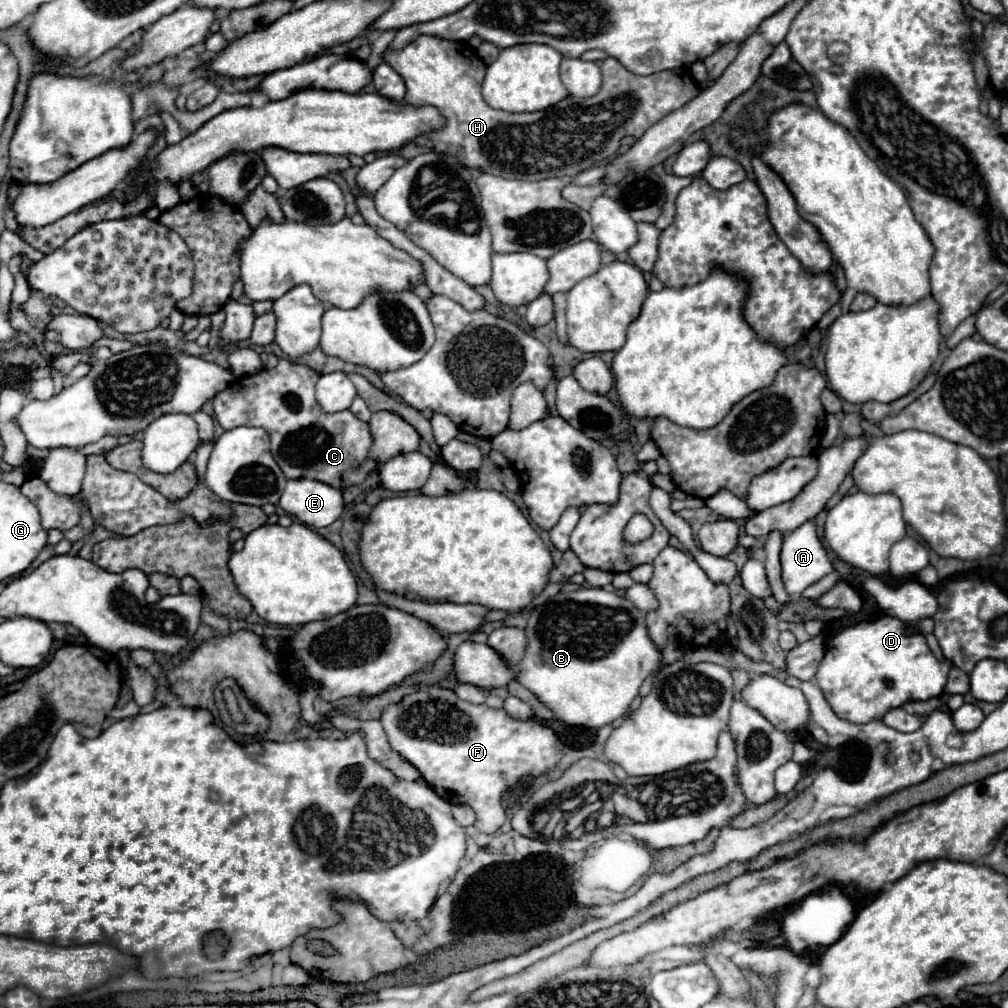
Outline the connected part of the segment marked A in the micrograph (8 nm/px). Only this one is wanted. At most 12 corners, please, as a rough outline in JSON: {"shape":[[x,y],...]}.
{"shape":[[807,519],[783,537],[781,577],[789,595],[833,571]]}

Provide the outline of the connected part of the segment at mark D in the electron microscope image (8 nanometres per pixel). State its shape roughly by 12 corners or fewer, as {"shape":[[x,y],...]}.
{"shape":[[881,615],[827,641],[817,681],[847,721],[943,693],[951,661]]}

